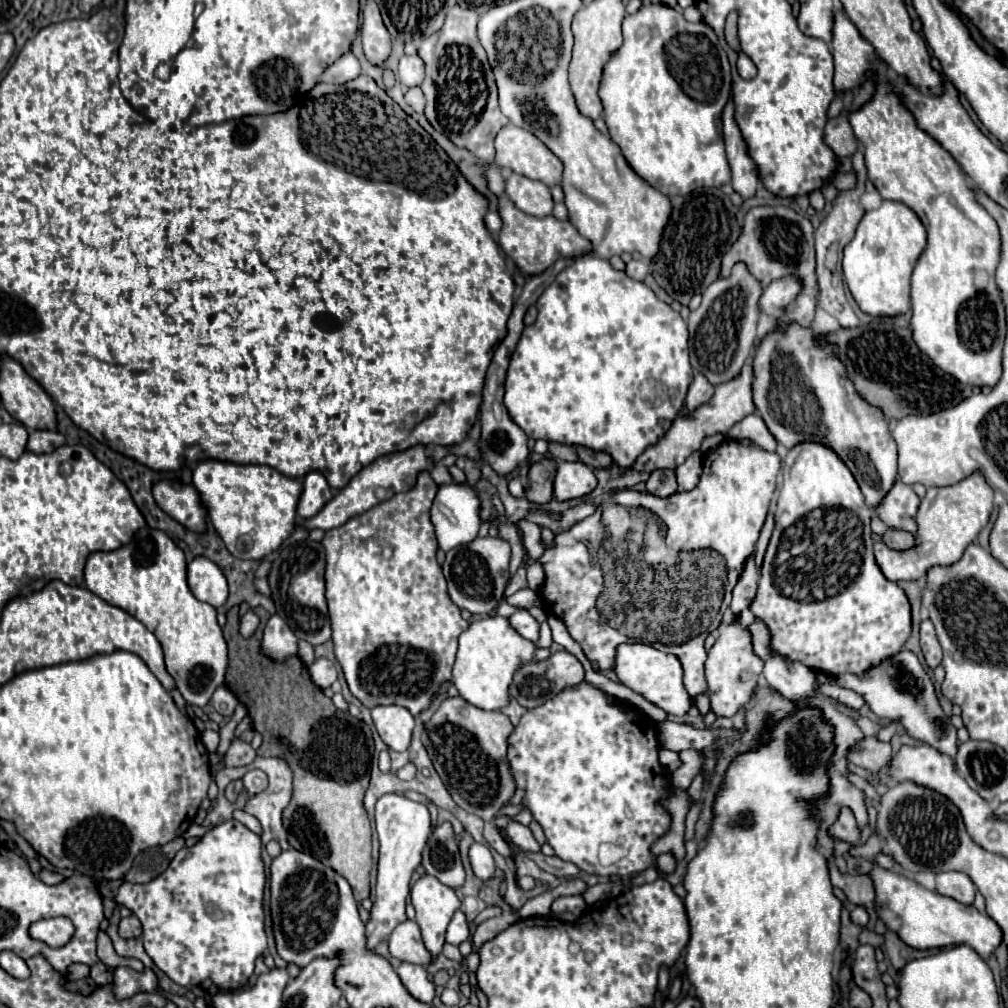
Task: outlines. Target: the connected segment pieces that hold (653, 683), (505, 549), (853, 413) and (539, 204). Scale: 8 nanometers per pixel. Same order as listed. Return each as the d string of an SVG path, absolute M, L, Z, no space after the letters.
M630 643L618 645L616 649L616 667L614 667L622 685L630 687L632 691L640 693L644 699L666 711L668 715L686 715L692 699L682 685L682 665L674 655L662 653L652 645L644 643Z
M476 537L474 541L450 549L446 553L446 561L442 565L444 577L448 581L448 593L452 601L474 615L488 615L500 595L504 595L506 581L508 581L508 563L510 563L510 545L500 537Z
M792 321L786 327L770 329L760 339L752 361L754 405L768 431L786 449L792 449L794 445L806 441L822 443L824 447L832 449L854 475L856 483L862 489L866 505L876 507L876 503L880 503L880 495L884 495L884 491L888 491L888 487L892 487L896 481L896 443L888 429L888 419L880 407L866 403L858 395L848 377L846 365L838 357L838 347L824 339L824 335L816 335L812 331L812 327L802 327Z
M510 173L506 179L506 193L512 199L512 203L526 215L546 217L552 213L554 201L550 189L540 181L532 181L522 175Z

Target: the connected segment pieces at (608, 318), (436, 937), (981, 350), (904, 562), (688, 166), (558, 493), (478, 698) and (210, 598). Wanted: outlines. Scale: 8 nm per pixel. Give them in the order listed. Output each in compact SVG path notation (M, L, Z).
M592 255L576 259L574 265L566 267L562 273L558 273L554 283L550 287L546 287L544 293L540 295L536 307L538 307L538 319L534 325L530 325L522 331L522 337L510 359L510 367L508 367L508 375L506 375L504 403L508 407L512 421L518 423L518 427L532 439L544 439L548 443L558 441L558 443L566 443L566 445L584 445L588 449L604 451L604 453L612 455L612 459L618 467L630 467L634 463L634 459L646 447L656 443L656 439L660 439L666 433L666 429L672 425L672 419L684 407L684 395L688 391L688 383L692 381L692 367L690 367L690 359L688 359L688 329L686 329L684 319L680 317L680 313L672 311L670 305L660 301L652 293L652 289L648 289L644 283L628 279L628 275L624 275L624 271L616 271L616 269L612 269L612 265L608 261L592 259Z
M422 875L410 891L412 905L416 909L416 923L422 931L422 939L436 957L444 945L446 927L460 907L460 899L456 897L454 889L440 883L432 875Z
M838 11L834 13L834 39L830 47L836 69L834 71L836 91L852 91L864 81L864 71L868 69L876 71L878 79L876 95L870 103L860 107L860 111L850 113L850 125L860 143L864 145L868 179L876 185L882 199L900 201L908 205L928 231L928 245L920 255L912 273L912 291L910 291L912 341L918 345L922 353L926 353L934 361L936 367L940 367L944 373L952 375L960 383L994 387L1002 375L1002 349L1006 337L1006 311L1000 299L1000 289L996 287L994 281L994 271L1000 263L998 225L990 217L990 213L976 201L976 193L972 191L968 177L962 173L954 157L948 151L944 151L944 147L940 147L940 143L936 143L926 131L920 131L916 127L912 113L900 103L900 99L894 95L888 83L886 65L872 63L874 47L866 39L862 39L852 21Z
M970 475L968 479L952 485L952 487L932 487L926 491L920 501L916 515L916 545L906 551L892 551L882 541L874 543L874 555L880 571L890 581L912 581L920 579L934 565L952 565L956 563L964 549L978 537L980 529L986 527L992 513L994 491L988 487L982 475Z
M662 3L642 5L638 13L626 15L622 31L624 45L604 67L600 99L604 103L604 121L610 137L622 149L630 167L668 197L728 183L730 175L728 161L724 159L724 141L720 139L720 117L730 99L732 81L730 63L716 33L704 23L688 23L682 13Z
M562 461L554 477L554 497L558 501L576 499L588 495L596 487L596 475L592 467L580 461Z
M484 617L472 621L470 627L460 635L456 665L452 671L454 685L460 697L484 711L500 711L510 703L510 683L514 673L534 659L534 643L514 631L506 617Z
M196 557L188 563L188 587L198 601L220 607L228 597L228 583L222 571L210 559Z

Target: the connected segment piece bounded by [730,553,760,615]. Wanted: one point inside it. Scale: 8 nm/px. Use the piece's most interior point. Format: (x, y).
(745, 589)

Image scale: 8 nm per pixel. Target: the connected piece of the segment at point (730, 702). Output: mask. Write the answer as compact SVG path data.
M734 617L728 623L720 623L718 627L720 635L714 641L712 649L708 651L706 659L706 681L708 681L708 693L710 693L710 703L712 711L718 717L732 717L744 707L752 695L754 689L760 683L764 661L754 653L752 649L752 633L742 625L740 617Z

